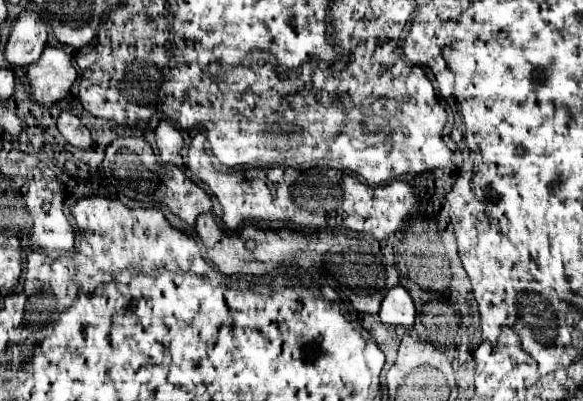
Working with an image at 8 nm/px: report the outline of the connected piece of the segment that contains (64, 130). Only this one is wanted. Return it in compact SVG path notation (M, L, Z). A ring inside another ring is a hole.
M61 112L59 120L57 120L57 128L59 132L63 134L63 138L75 146L75 148L81 148L81 150L89 150L91 144L93 144L93 138L91 138L91 132L83 126L81 118L69 114L69 112Z

